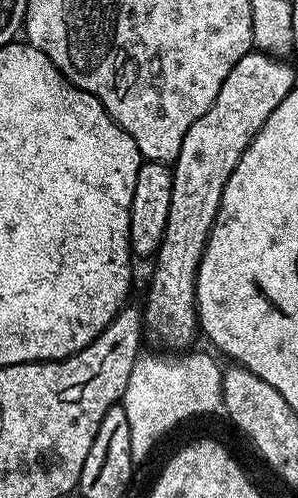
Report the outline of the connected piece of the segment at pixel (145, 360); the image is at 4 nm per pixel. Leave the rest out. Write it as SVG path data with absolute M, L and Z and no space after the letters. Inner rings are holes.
M195 350L163 353L167 355L143 353L136 359L133 373L129 373L129 385L125 385L121 400L125 417L129 417L132 464L145 462L147 454L154 449L155 442L166 431L173 430L178 423L183 423L194 415L211 415L222 408L224 368L219 367L220 360L210 350Z

